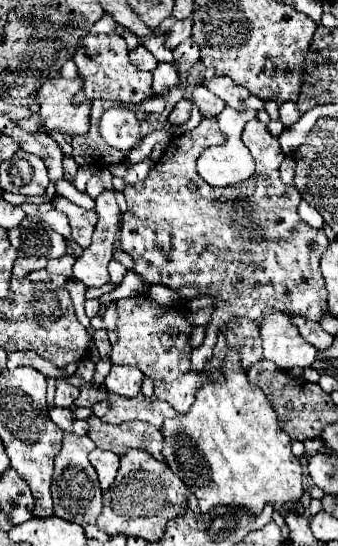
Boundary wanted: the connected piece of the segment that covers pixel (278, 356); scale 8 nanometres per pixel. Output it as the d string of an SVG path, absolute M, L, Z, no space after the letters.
M283 311L265 313L261 341L263 359L277 363L277 367L281 369L311 367L317 357L317 349L301 337L291 317Z

